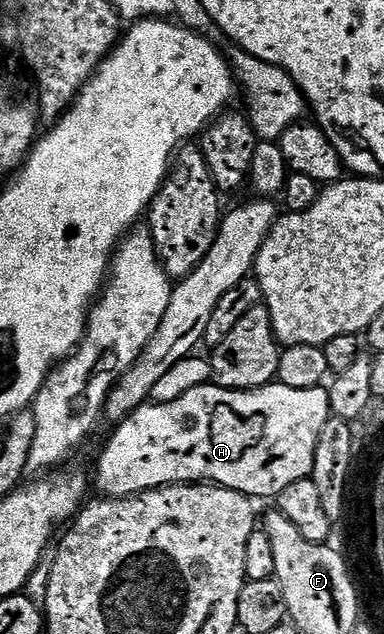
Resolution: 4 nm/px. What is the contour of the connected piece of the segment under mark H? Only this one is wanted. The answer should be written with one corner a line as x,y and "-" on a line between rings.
206,383
179,395
167,403
146,403
134,409
128,417
116,422
109,442
97,457
93,481
102,498
135,497
149,489
165,485
208,483
222,485
244,493
250,499
276,498
291,483
304,481
313,472
313,457
321,430
330,420
329,390
296,389
280,383
270,383
262,389
223,389
216,383

